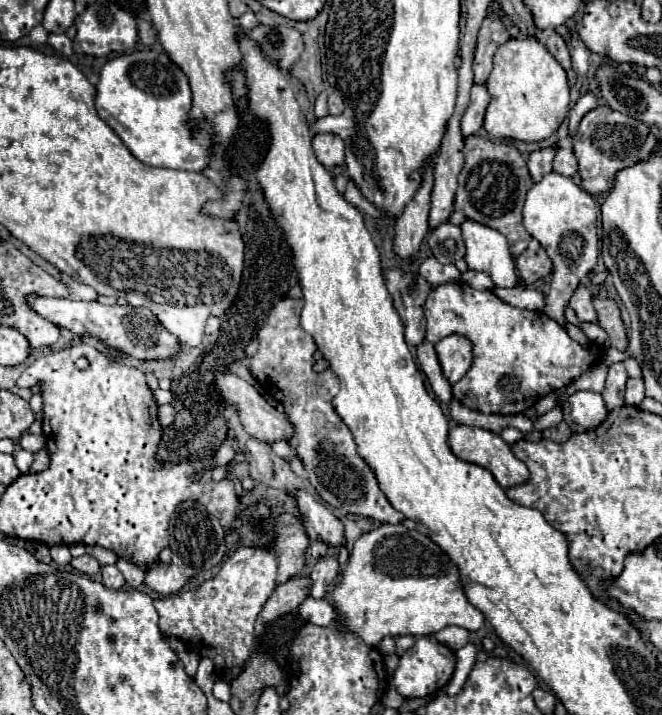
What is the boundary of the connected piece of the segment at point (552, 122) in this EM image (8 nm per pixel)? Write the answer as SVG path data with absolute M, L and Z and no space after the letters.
M532 36L510 38L498 48L494 54L494 68L486 84L492 100L484 116L484 130L496 140L546 140L558 130L570 110L570 88L564 68L548 48Z

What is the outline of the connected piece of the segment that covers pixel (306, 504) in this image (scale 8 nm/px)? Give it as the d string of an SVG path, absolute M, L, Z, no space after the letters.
M298 490L296 504L300 508L306 532L312 540L322 540L328 546L344 546L346 544L344 526L326 504L318 502L306 490Z

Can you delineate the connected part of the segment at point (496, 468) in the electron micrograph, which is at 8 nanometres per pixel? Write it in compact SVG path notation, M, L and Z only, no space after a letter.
M460 424L454 430L450 430L450 448L460 460L466 460L466 462L472 462L472 464L478 464L478 466L490 470L494 474L496 482L504 490L512 488L512 486L520 486L524 482L528 482L528 478L530 478L530 472L528 472L526 464L514 456L510 444L506 444L498 434L494 434L490 430L470 428L470 426Z

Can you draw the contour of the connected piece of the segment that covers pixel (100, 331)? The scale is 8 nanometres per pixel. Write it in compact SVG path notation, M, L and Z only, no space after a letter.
M30 296L28 304L46 320L54 322L60 328L70 330L76 336L92 336L98 338L102 344L116 348L130 358L136 360L168 360L180 354L180 342L174 334L170 334L158 318L148 308L134 308L134 306L104 306L100 302L78 302L68 298L42 298Z

